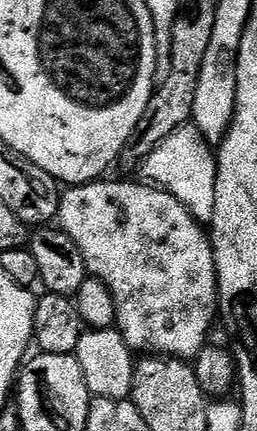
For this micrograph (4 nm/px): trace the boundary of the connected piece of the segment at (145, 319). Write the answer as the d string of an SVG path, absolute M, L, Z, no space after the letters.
M104 181L85 182L82 186L73 186L61 193L60 216L58 219L59 229L66 231L70 236L70 240L74 240L74 244L78 244L78 248L82 248L82 256L86 260L86 268L89 275L102 280L112 290L112 295L116 301L116 326L120 331L120 335L124 337L126 344L133 352L147 352L152 356L167 356L169 358L183 358L185 360L199 358L200 353L209 345L208 333L211 332L212 325L215 322L217 325L220 308L220 289L216 279L216 257L212 251L212 240L209 231L177 198L170 196L158 186L141 184L139 181L137 181L138 183Z

